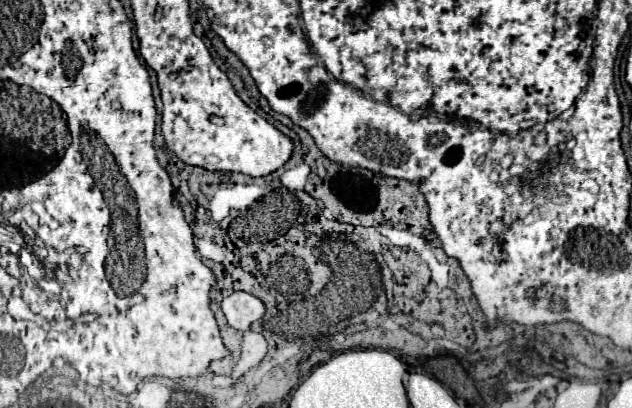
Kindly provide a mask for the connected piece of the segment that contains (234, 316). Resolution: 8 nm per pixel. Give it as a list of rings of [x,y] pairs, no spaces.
[[[234,291],[232,295],[222,299],[222,311],[226,315],[226,321],[236,331],[246,331],[254,323],[262,321],[266,315],[266,305],[244,291]]]

